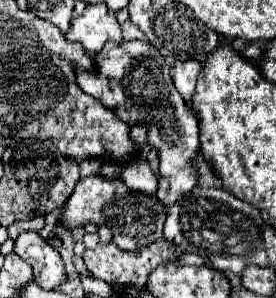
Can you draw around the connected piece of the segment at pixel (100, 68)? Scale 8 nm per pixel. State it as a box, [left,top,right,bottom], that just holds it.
[75,41,199,207]

